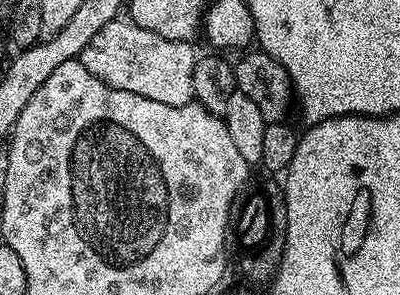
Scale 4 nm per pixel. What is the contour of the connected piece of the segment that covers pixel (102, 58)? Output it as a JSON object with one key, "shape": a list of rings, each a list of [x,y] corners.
{"shape":[[[116,19],[107,23],[107,27],[103,27],[103,31],[99,31],[91,43],[87,43],[79,60],[85,64],[87,71],[119,91],[131,91],[131,95],[143,95],[143,99],[155,99],[155,103],[188,105],[194,100],[193,72],[199,56],[198,50],[193,48],[188,41],[163,39],[163,35],[155,35],[155,31],[147,31],[128,19]]]}

